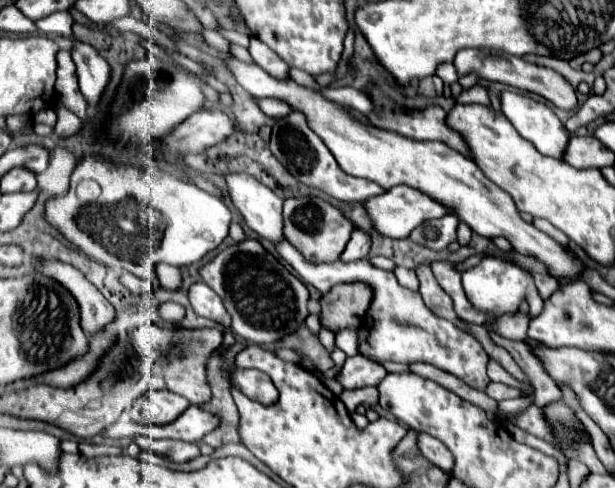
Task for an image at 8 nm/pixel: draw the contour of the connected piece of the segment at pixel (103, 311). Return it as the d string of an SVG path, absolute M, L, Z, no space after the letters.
M43 259L37 267L37 271L43 271L45 275L61 281L65 289L77 297L77 303L81 305L81 327L85 333L95 335L115 319L115 309L113 305L97 291L95 285L91 285L85 275L75 269L73 265L53 261L53 259Z

